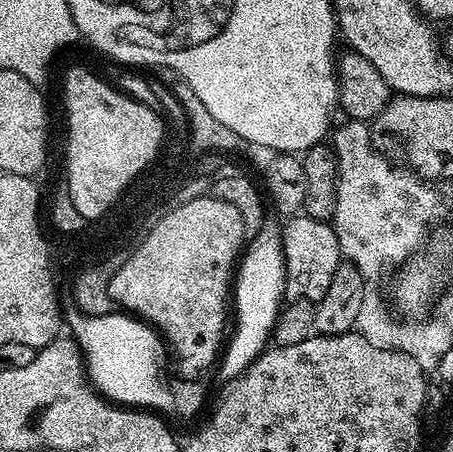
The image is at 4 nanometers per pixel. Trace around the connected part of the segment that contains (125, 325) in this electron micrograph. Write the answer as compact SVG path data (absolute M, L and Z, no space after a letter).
M74 304L63 312L64 323L71 328L72 339L83 352L84 365L92 385L114 403L135 408L148 408L167 414L173 410L172 392L167 385L165 364L165 344L162 337L144 321L123 312L109 315L87 315Z

